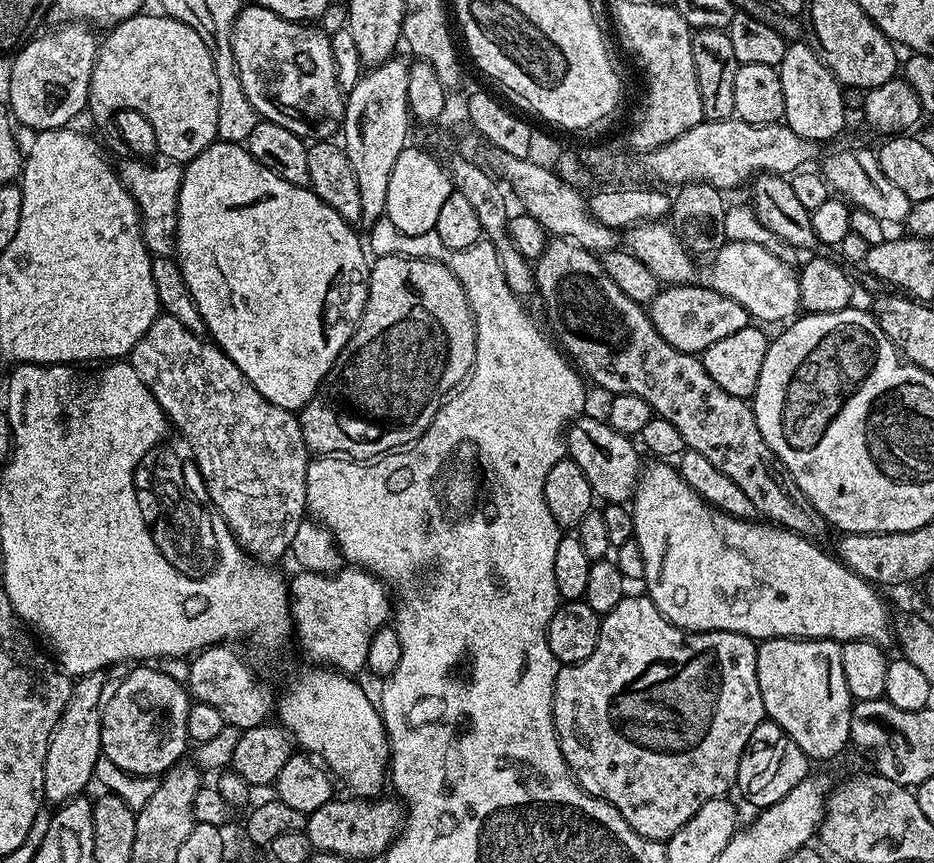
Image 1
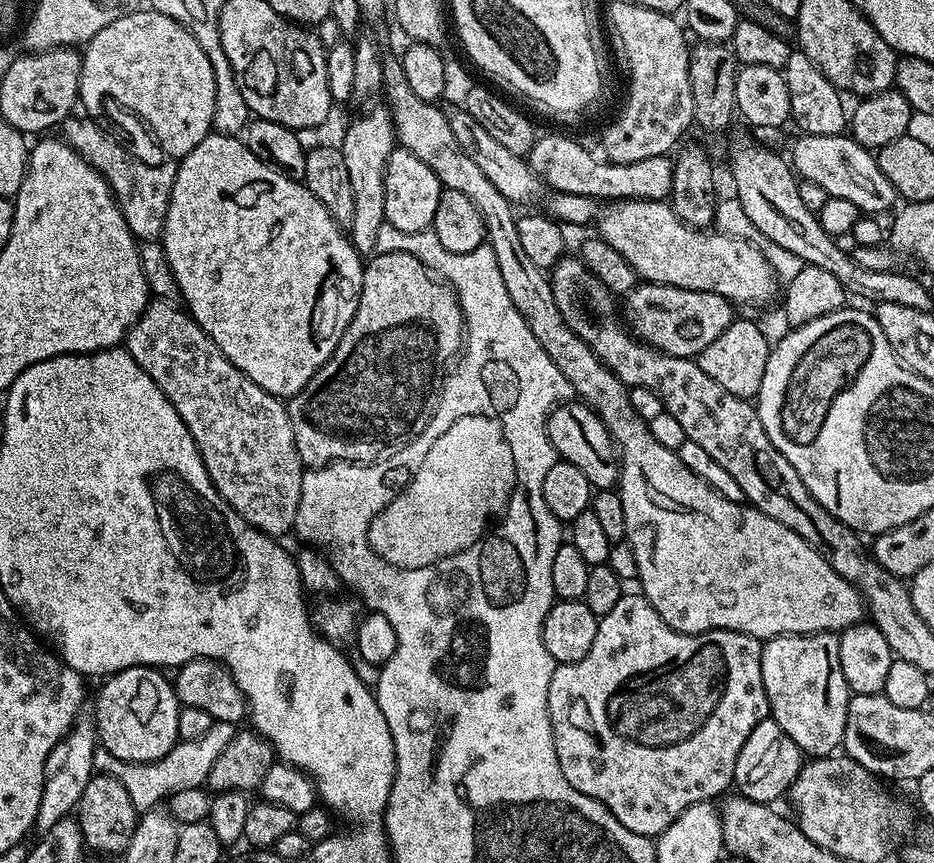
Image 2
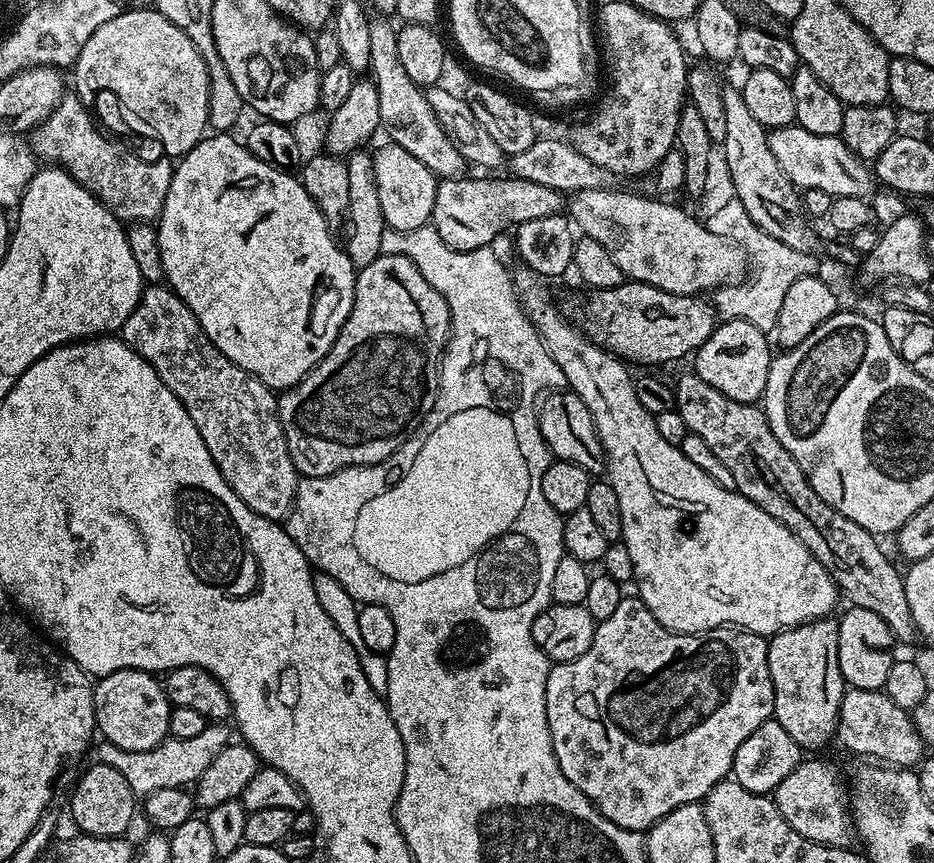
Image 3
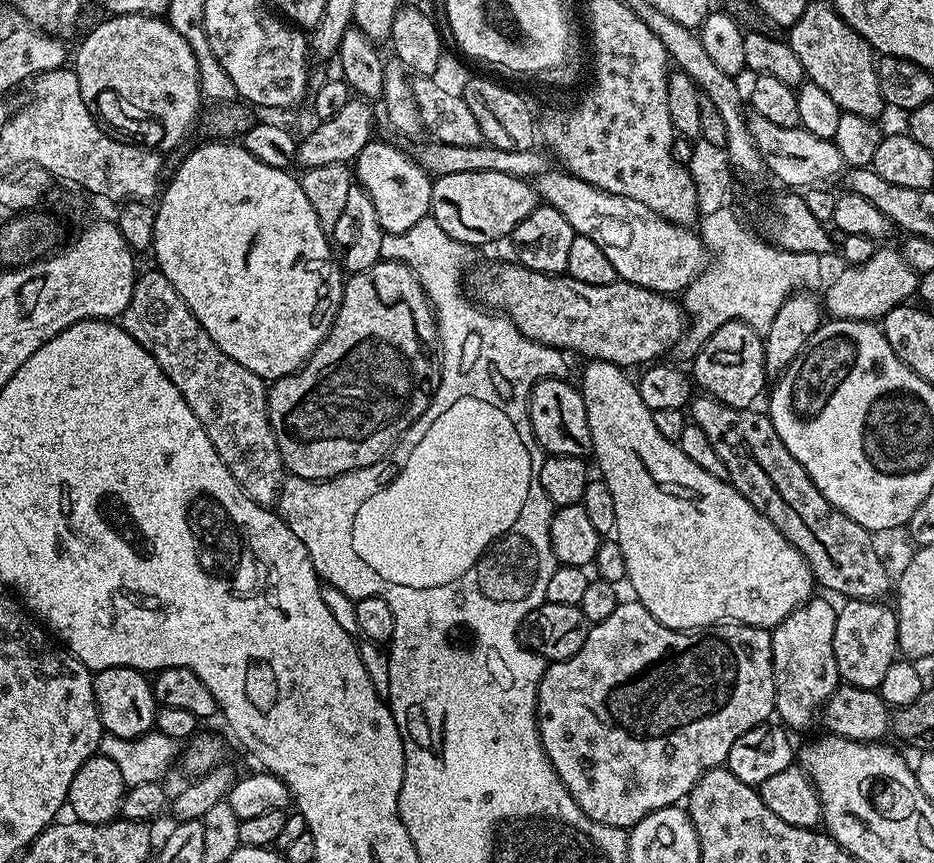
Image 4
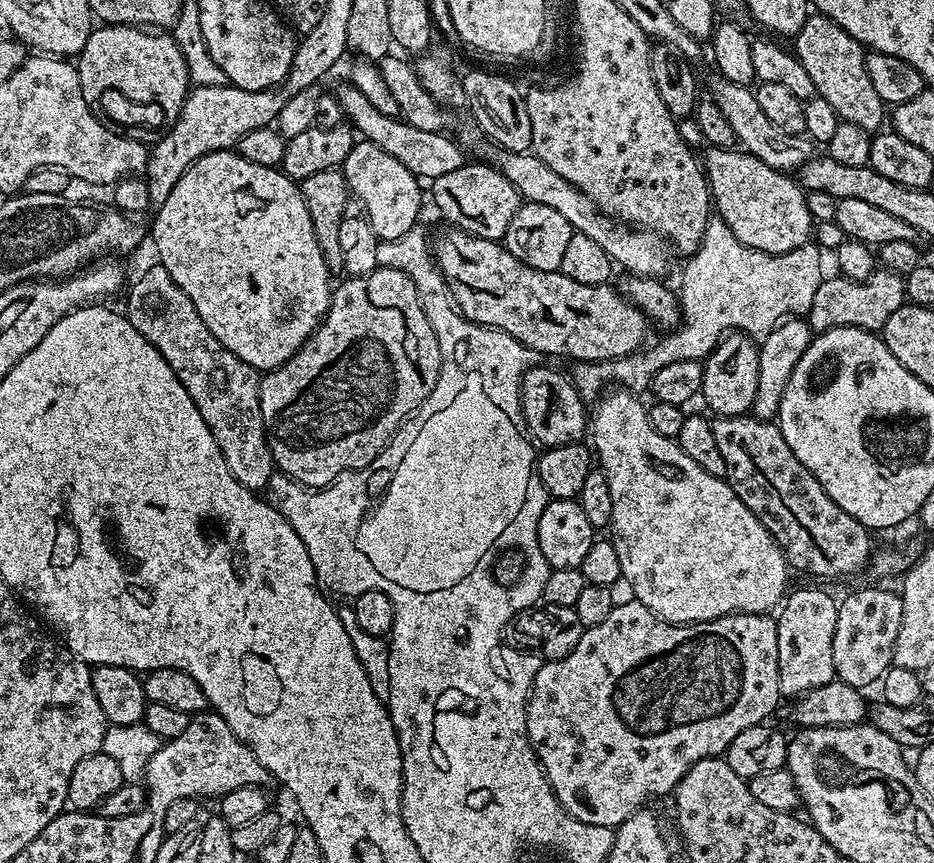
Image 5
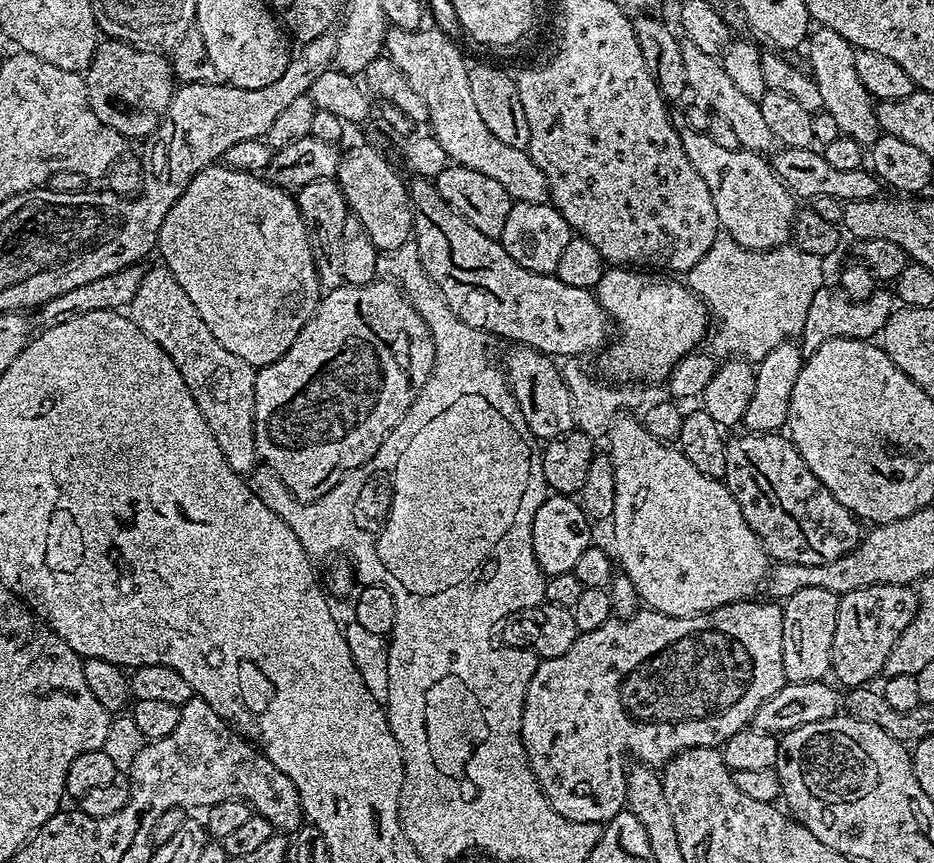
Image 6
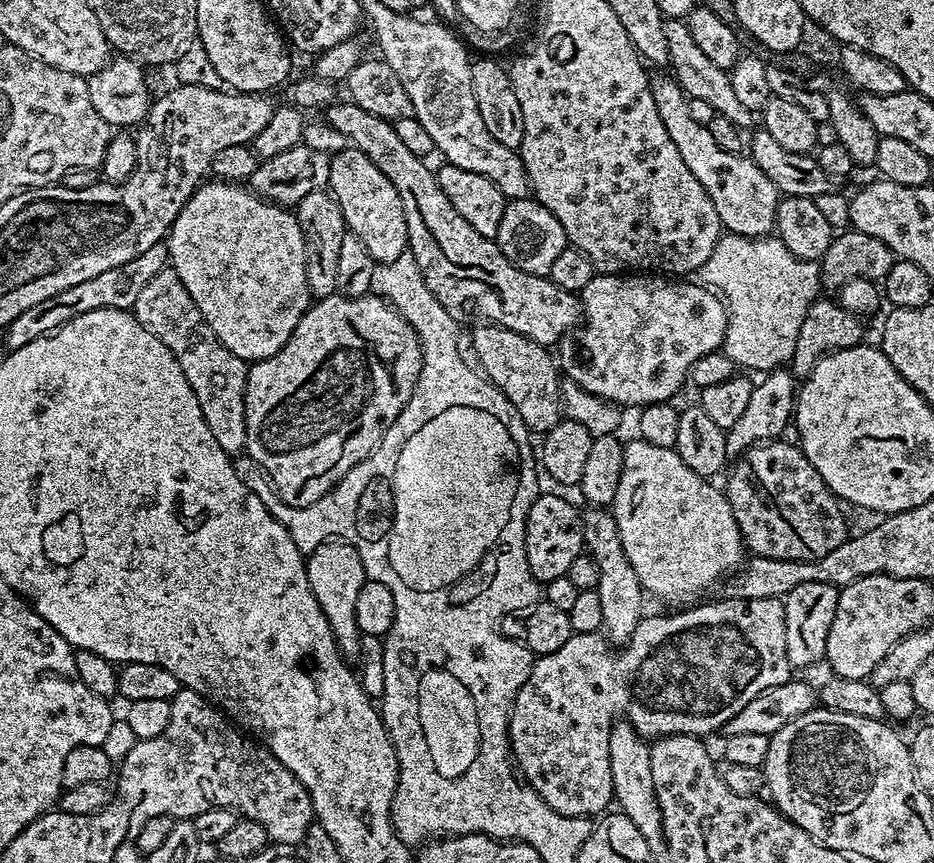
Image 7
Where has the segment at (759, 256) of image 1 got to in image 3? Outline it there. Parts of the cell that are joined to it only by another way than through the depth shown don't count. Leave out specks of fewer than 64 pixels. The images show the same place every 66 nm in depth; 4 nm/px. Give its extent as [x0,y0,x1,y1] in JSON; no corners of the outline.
[566,187,745,296]

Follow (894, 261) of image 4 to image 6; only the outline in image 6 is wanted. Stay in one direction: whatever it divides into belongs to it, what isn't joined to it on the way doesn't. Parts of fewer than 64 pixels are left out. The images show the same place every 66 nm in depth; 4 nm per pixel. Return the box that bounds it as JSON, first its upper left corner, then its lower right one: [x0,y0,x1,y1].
[798,286,894,357]

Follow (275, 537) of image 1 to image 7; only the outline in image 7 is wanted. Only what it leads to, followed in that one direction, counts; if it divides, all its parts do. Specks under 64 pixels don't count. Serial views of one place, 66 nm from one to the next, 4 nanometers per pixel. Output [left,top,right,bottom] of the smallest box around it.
[134,266,249,454]

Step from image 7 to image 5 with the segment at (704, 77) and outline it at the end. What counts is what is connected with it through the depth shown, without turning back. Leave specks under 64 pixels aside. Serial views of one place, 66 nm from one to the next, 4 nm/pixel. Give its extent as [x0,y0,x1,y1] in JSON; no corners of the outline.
[711,74,813,174]

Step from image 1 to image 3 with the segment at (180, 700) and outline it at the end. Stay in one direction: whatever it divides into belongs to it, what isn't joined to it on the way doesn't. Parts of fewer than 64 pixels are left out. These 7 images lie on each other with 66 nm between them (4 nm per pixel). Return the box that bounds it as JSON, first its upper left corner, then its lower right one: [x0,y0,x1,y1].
[92,668,173,752]

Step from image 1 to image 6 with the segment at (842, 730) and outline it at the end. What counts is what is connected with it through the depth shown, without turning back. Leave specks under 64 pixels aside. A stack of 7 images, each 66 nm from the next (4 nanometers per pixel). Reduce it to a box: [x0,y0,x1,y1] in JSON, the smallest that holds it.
[782,590,840,684]

